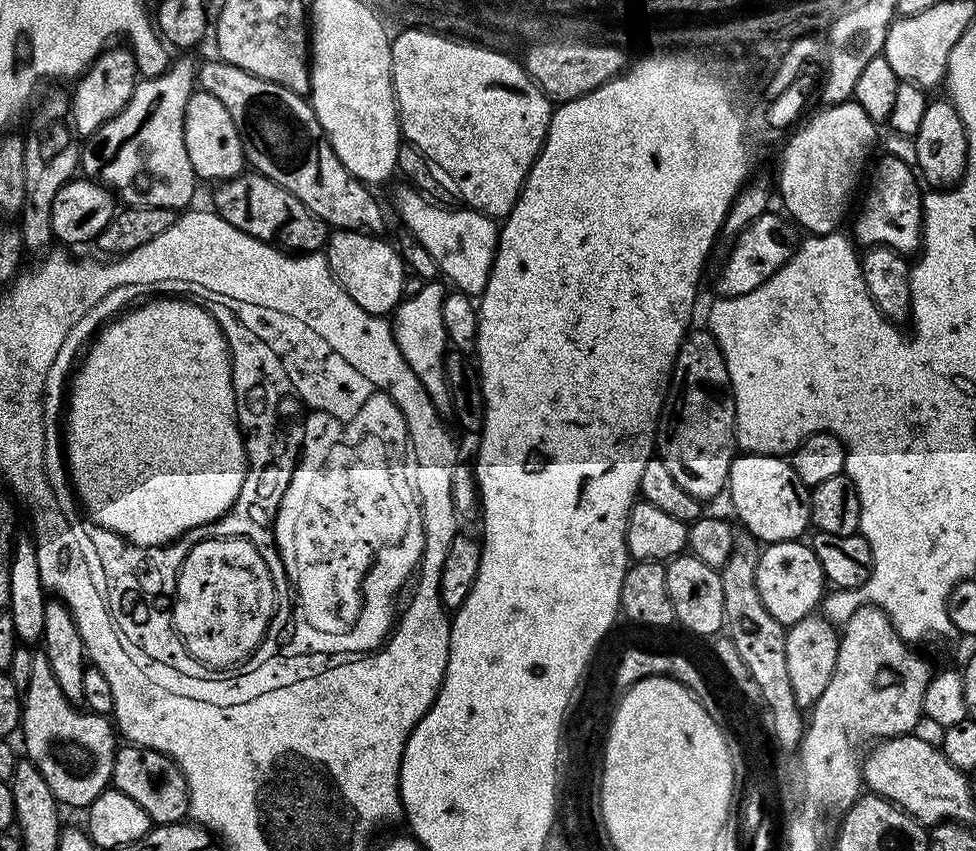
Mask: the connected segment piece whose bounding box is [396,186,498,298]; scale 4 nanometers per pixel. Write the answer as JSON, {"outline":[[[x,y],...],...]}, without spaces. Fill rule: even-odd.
{"outline":[[[403,186],[396,192],[396,208],[400,211],[400,220],[407,231],[426,250],[430,250],[430,258],[434,258],[441,273],[453,280],[459,291],[467,296],[478,298],[486,290],[486,282],[490,278],[492,263],[496,257],[498,224],[493,217],[483,216],[480,212],[467,206],[445,206],[433,202],[423,192],[411,186]]]}

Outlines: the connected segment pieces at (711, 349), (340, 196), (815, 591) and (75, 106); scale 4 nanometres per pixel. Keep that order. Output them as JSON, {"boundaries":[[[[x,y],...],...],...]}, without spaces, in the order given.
{"boundaries":[[[[693,329],[684,337],[684,342],[675,358],[668,393],[657,424],[656,452],[658,458],[673,475],[674,482],[698,502],[710,500],[720,492],[722,494],[727,487],[729,468],[738,448],[735,424],[736,402],[724,355],[709,329]]],[[[219,58],[199,65],[198,84],[230,110],[230,118],[234,118],[234,126],[238,126],[238,134],[244,143],[245,161],[261,176],[290,190],[290,194],[294,194],[294,198],[329,229],[383,233],[384,212],[372,197],[373,189],[342,166],[311,103],[301,93],[286,90],[286,86],[278,86],[278,82],[246,74],[246,70],[238,70],[238,66],[230,66]]],[[[800,538],[769,544],[761,551],[756,584],[762,605],[778,623],[785,626],[797,624],[802,622],[802,618],[813,615],[821,607],[826,595],[822,566],[814,554],[811,543]]],[[[109,46],[97,56],[96,61],[80,73],[70,95],[70,127],[77,137],[92,136],[110,118],[117,116],[130,102],[138,83],[136,59],[127,47]]]]}

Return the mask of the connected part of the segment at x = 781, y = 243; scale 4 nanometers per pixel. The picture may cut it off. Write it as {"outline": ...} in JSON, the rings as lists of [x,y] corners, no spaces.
{"outline":[[[769,210],[762,213],[746,230],[735,237],[732,253],[728,261],[720,268],[716,276],[716,288],[721,297],[750,294],[750,290],[758,290],[762,282],[766,282],[796,252],[798,228],[791,219],[785,218],[779,211]]]}

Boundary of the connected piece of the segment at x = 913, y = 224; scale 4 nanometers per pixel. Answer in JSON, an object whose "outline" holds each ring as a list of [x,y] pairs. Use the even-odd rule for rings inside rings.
{"outline":[[[884,156],[876,165],[874,164],[871,165],[870,175],[867,177],[868,193],[865,194],[864,201],[856,212],[856,221],[852,224],[851,235],[857,245],[885,244],[901,254],[915,253],[922,243],[924,227],[921,181],[913,165],[909,161],[908,165],[900,156]]]}

